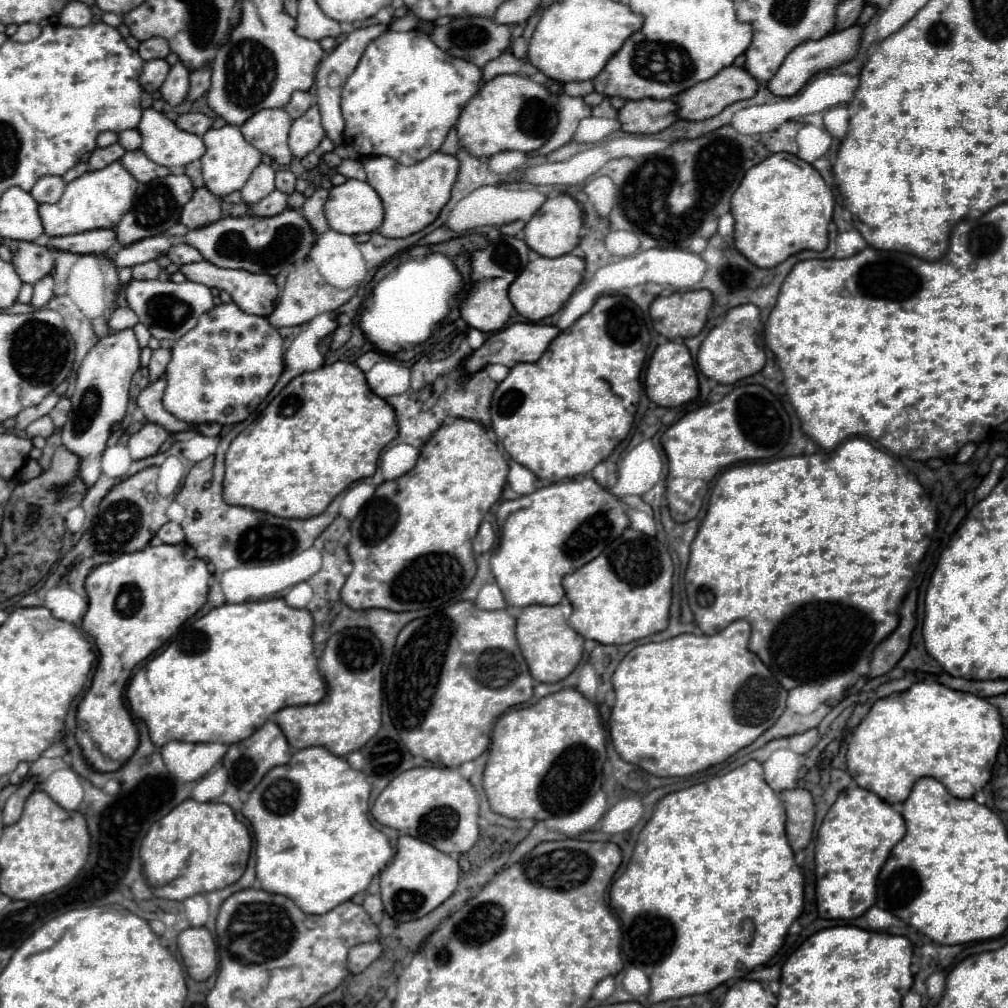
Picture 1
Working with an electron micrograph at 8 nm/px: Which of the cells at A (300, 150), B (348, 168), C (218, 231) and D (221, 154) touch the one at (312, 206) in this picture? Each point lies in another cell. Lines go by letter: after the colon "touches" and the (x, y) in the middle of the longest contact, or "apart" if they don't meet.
A: apart
B: apart
C: touches (307, 221)
D: apart

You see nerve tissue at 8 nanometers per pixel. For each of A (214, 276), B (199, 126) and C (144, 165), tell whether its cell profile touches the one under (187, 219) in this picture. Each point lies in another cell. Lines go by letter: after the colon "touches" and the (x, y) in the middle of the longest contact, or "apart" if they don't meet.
A: apart
B: apart
C: apart

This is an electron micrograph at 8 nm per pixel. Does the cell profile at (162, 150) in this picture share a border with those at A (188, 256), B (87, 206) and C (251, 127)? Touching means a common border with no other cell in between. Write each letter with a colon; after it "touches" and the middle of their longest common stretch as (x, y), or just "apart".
A: apart
B: apart
C: apart

